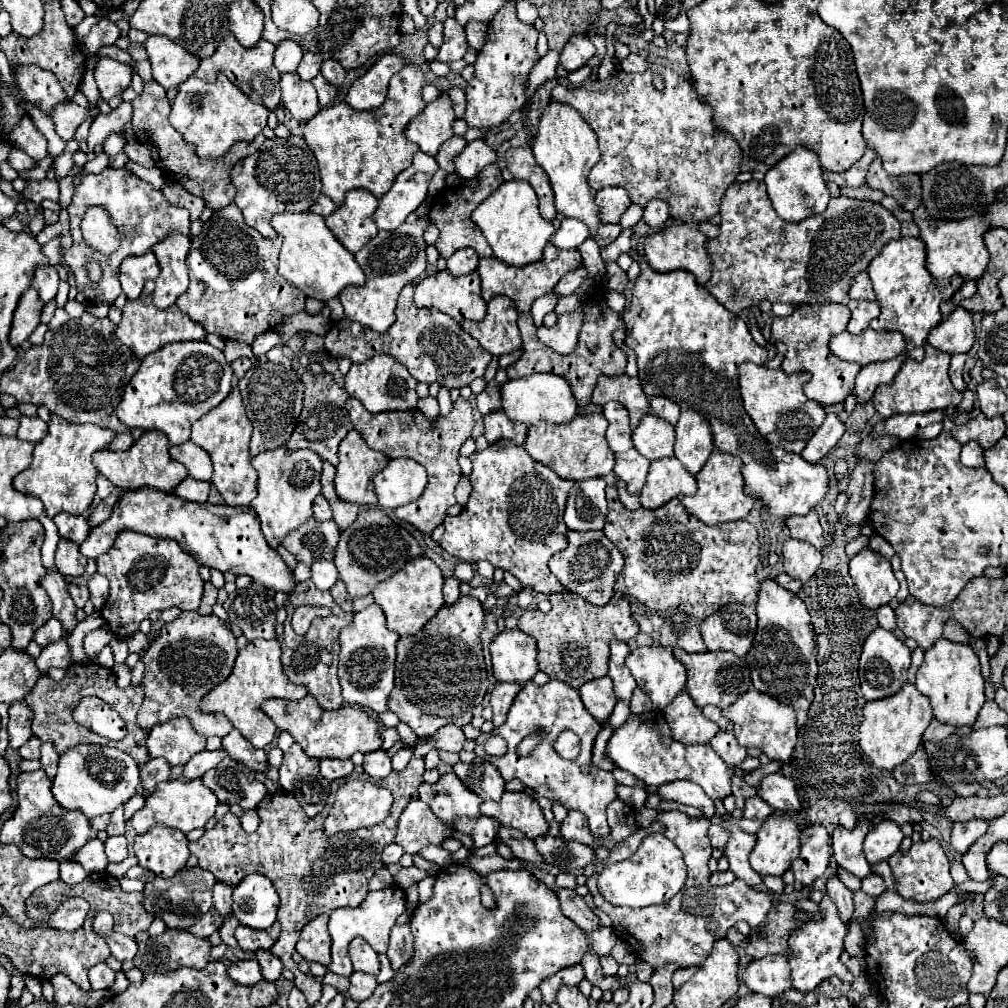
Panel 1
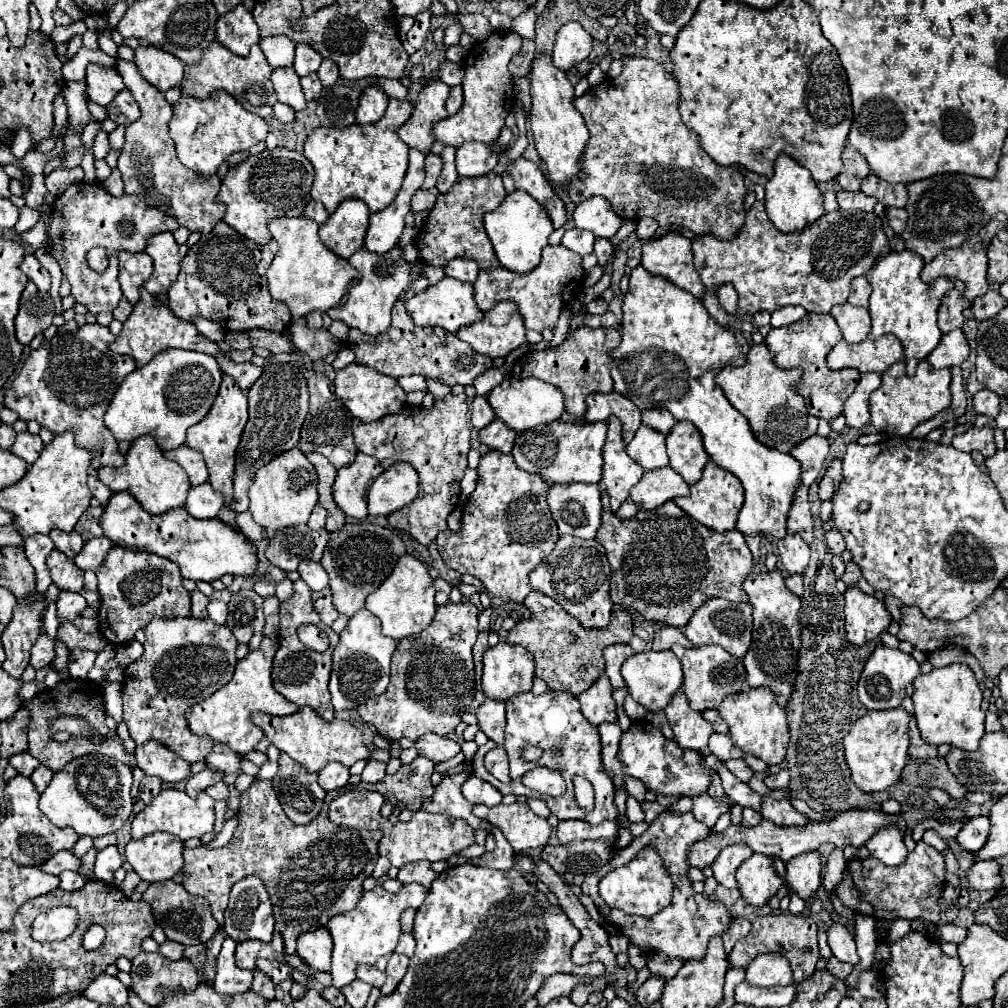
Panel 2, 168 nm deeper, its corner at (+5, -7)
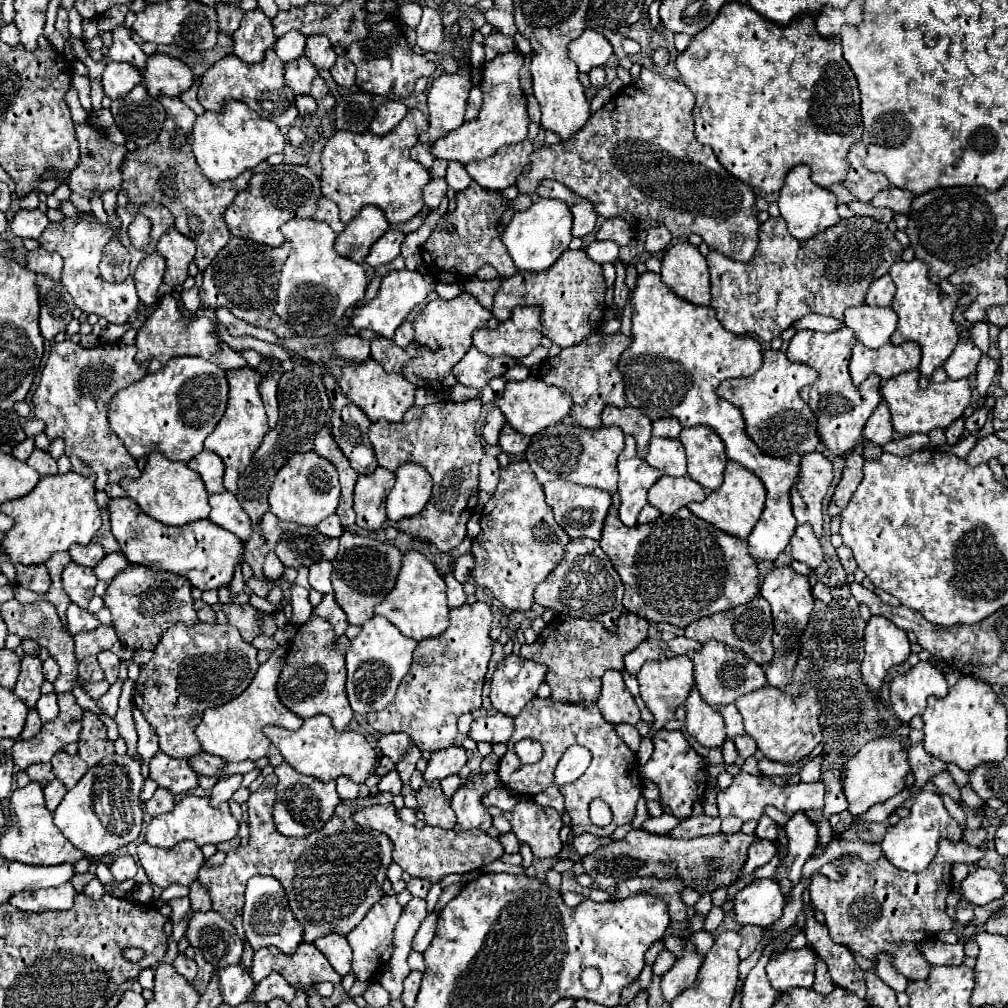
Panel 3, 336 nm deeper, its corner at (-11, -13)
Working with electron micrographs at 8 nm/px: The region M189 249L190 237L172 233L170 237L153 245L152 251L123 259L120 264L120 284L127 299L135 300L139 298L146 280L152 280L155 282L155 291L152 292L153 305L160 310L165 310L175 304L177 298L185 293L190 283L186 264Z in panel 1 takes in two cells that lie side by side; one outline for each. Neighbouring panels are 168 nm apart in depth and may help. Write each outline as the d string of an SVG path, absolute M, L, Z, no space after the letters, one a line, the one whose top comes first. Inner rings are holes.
M172 233L153 245L152 251L160 267L159 277L154 281L155 291L152 292L152 302L156 308L169 308L187 290L190 283L186 264L189 249L190 237L178 233Z
M153 251L140 256L128 256L120 264L122 292L128 300L135 300L139 298L146 280L155 281L159 274L159 263Z

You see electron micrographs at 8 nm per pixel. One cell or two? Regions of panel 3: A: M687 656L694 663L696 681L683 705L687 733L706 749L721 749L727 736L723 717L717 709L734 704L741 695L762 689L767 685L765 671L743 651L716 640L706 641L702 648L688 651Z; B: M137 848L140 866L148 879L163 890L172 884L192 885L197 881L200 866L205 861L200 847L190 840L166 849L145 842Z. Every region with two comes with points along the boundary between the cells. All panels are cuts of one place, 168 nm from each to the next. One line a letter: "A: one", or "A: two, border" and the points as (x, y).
A: two, border (695, 685), (701, 697), (716, 710)
B: one

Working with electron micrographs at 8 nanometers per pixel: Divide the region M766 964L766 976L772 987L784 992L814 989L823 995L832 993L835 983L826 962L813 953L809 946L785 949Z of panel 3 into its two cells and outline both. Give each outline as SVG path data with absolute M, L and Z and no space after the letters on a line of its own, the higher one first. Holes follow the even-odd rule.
M809 946L785 949L766 964L766 976L780 994L812 988L815 979L815 956Z
M817 955L815 956L815 960L815 979L811 989L823 995L828 995L832 993L835 983L832 981L826 962Z

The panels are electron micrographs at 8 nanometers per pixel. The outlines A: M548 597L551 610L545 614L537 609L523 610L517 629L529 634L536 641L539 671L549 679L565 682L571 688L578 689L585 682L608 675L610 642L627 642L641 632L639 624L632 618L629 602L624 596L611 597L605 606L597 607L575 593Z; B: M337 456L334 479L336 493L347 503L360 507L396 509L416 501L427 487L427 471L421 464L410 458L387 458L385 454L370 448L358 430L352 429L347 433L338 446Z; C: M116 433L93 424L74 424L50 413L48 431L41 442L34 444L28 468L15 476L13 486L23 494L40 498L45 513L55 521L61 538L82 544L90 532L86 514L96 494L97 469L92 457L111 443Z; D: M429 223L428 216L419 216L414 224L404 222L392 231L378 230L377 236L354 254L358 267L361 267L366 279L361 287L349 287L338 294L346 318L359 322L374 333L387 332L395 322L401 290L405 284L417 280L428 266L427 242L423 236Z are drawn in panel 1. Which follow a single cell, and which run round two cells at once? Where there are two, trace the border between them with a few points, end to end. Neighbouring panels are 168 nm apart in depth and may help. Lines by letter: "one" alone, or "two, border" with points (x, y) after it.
A: one
B: two, border (390, 459), (372, 480), (378, 506)
C: two, border (85, 514), (59, 511), (51, 518)
D: one

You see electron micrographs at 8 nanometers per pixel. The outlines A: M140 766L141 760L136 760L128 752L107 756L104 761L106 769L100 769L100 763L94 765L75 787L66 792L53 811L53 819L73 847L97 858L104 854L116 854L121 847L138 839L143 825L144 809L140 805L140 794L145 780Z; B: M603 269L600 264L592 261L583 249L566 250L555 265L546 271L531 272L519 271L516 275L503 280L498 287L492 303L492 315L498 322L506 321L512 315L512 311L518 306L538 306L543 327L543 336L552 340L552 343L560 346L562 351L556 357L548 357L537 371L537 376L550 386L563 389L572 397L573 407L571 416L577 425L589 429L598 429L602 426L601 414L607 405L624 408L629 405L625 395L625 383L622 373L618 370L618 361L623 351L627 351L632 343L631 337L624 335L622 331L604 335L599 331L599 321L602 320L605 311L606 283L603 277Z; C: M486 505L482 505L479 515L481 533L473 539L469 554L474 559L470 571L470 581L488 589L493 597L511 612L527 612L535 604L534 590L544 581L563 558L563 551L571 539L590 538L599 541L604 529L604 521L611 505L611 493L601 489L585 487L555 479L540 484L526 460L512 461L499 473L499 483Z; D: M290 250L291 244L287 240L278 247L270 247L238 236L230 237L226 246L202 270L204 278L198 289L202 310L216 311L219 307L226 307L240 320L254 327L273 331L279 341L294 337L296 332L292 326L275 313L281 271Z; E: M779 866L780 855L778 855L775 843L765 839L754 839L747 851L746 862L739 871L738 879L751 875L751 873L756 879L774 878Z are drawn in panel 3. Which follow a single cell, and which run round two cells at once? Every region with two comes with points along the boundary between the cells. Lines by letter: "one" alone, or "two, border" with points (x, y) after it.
A: one
B: two, border (598, 331), (592, 332), (583, 341), (562, 349)
C: two, border (543, 484), (544, 499), (552, 509), (555, 522), (571, 538)
D: one
E: two, border (777, 848), (769, 861), (751, 872)

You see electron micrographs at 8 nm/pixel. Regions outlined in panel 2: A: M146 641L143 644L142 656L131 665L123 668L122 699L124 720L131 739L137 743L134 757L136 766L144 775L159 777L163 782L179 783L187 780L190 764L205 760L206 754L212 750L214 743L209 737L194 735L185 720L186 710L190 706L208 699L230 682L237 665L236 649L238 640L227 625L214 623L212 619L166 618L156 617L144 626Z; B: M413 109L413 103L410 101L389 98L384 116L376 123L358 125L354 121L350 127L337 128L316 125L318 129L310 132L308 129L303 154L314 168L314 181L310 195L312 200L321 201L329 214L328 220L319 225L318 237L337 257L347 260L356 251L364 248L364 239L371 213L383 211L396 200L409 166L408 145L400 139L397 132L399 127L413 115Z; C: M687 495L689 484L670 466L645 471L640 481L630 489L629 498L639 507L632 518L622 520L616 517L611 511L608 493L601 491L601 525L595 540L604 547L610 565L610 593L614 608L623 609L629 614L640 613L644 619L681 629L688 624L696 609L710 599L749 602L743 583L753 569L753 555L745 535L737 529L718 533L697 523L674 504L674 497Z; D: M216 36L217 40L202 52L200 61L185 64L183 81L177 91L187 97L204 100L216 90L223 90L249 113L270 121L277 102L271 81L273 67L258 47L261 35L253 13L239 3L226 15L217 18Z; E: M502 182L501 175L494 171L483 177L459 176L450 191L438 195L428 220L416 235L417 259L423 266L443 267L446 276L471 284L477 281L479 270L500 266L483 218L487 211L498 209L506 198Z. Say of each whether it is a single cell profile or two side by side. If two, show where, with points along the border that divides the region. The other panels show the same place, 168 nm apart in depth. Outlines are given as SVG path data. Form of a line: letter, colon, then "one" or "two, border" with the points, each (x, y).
A: two, border (137, 745), (152, 739), (155, 740), (169, 748), (189, 764)
B: two, border (371, 212), (359, 198), (349, 197), (329, 214)
C: two, border (672, 500), (670, 499), (651, 509), (639, 510)
D: two, border (216, 40), (239, 56), (246, 55), (257, 44)
E: two, border (443, 267), (452, 258), (464, 257), (471, 258), (479, 269)

